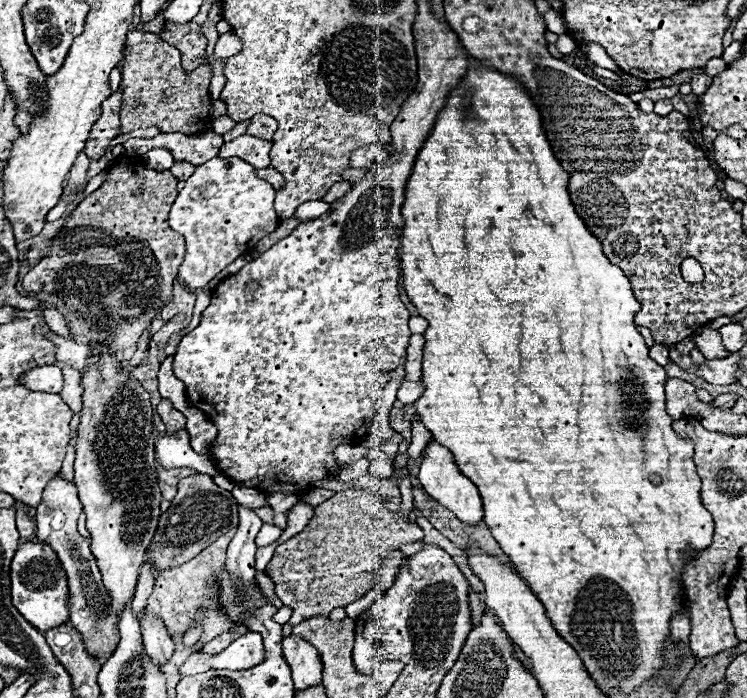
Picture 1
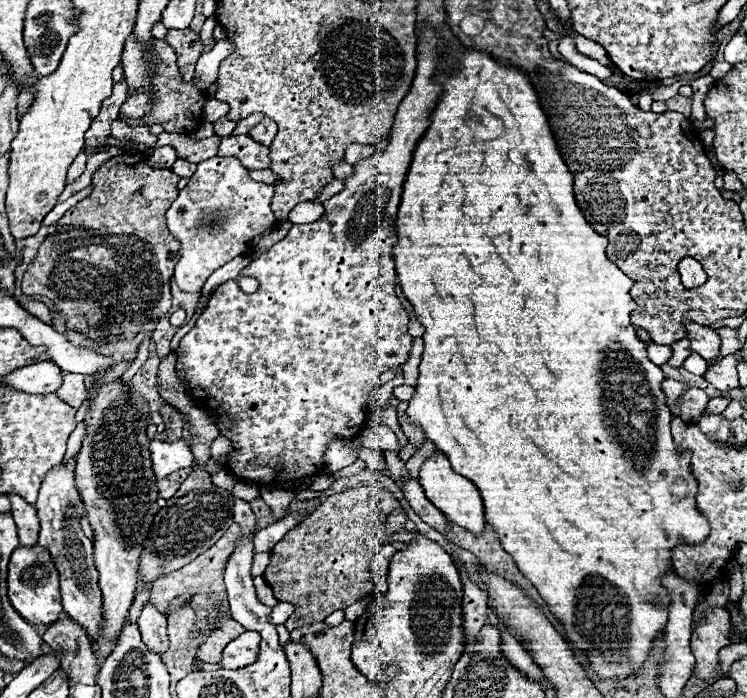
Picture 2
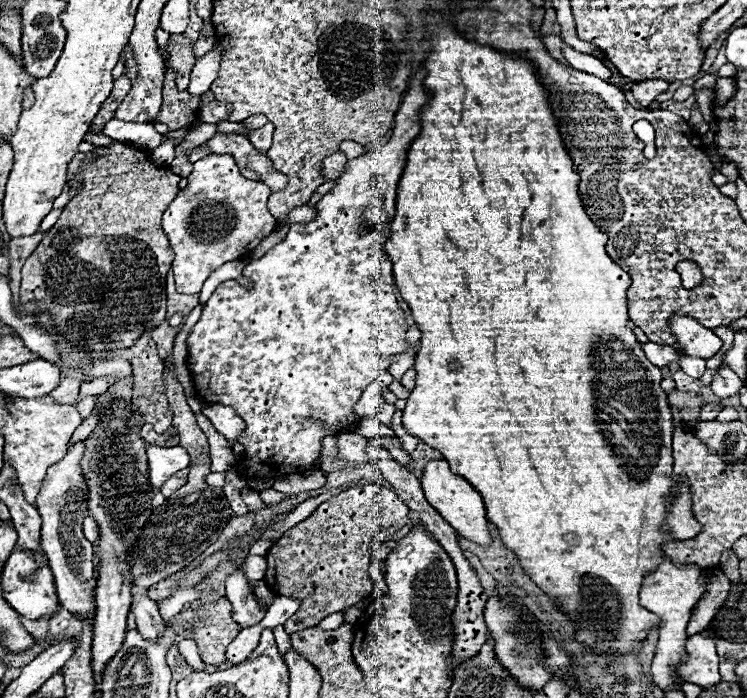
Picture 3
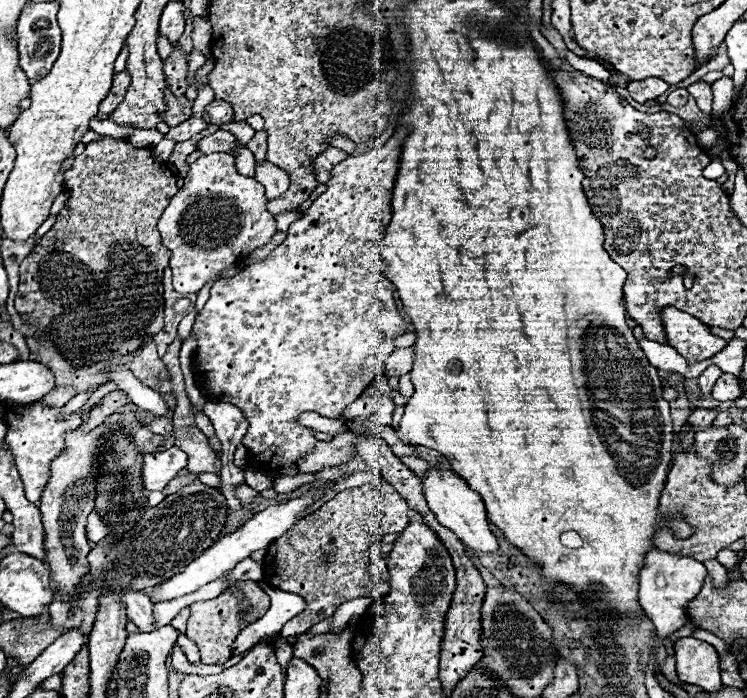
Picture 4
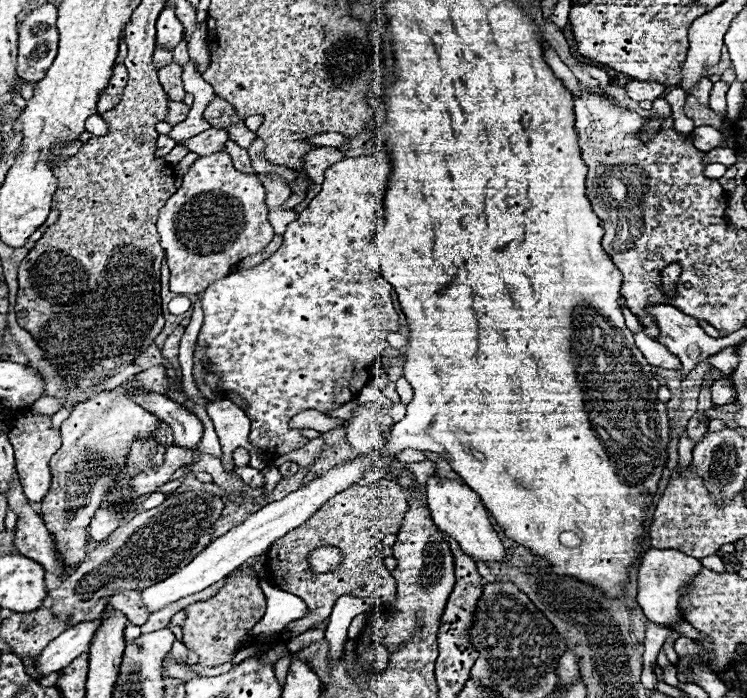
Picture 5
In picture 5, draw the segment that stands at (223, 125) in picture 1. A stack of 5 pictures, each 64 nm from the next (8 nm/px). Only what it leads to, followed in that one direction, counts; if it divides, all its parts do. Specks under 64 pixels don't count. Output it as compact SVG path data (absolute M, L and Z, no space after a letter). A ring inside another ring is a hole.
M242 122L240 124L234 124L230 130L228 130L230 138L240 146L240 148L248 148L254 140L256 140L256 132L248 130Z

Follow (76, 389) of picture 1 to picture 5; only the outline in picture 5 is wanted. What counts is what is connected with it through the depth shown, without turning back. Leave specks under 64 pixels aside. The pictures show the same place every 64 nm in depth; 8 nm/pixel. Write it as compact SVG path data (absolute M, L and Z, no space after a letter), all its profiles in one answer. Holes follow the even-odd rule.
M44 396L40 400L36 400L30 410L36 412L36 414L44 414L44 416L52 416L56 414L64 404L64 398L50 398L50 396Z

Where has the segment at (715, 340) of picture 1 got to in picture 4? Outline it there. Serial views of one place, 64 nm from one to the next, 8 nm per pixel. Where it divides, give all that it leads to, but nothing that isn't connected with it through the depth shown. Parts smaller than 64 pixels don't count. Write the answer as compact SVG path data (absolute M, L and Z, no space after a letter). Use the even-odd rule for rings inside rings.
M664 308L660 314L664 332L668 336L668 346L684 356L688 364L712 358L728 344L724 338L712 336L706 324L702 324L694 316L688 316L686 312L678 312L676 308Z

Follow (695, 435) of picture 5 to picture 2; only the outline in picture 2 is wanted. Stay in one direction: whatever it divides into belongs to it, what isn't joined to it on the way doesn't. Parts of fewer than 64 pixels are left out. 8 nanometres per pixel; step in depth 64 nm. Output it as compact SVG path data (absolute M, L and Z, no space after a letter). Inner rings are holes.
M712 398L708 400L708 406L706 406L706 414L722 414L722 410L730 404L728 398Z

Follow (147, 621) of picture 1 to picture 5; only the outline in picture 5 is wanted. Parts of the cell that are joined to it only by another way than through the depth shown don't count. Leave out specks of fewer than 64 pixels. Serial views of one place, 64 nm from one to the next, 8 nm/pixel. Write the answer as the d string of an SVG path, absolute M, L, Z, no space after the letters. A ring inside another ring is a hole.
M120 590L112 596L108 596L108 606L124 612L126 618L136 626L142 626L148 620L148 614L140 606L140 592L138 590Z

